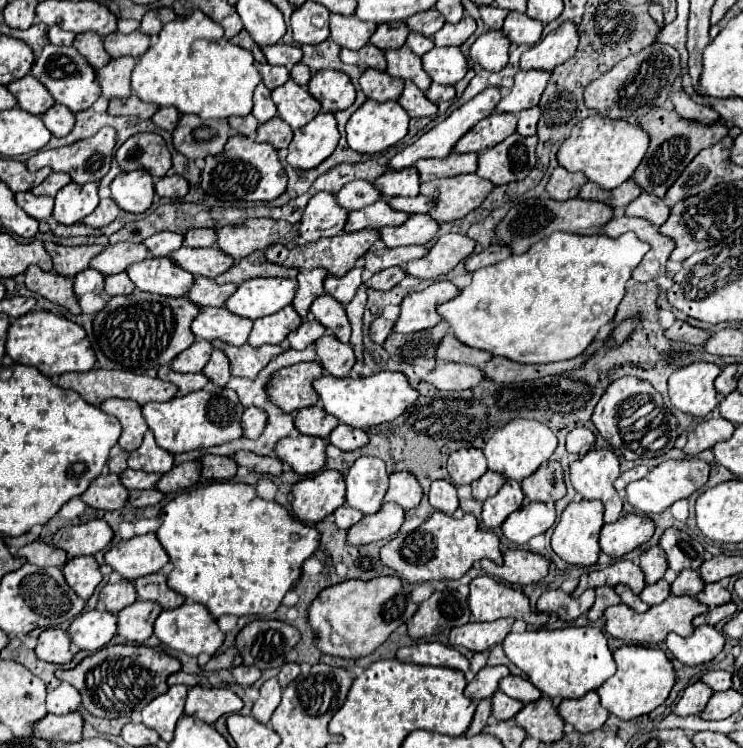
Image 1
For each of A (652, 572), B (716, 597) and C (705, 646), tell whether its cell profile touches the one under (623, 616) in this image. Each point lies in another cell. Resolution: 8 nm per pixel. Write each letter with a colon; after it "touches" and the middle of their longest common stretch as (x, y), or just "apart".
A: apart
B: touches (702, 603)
C: touches (679, 635)

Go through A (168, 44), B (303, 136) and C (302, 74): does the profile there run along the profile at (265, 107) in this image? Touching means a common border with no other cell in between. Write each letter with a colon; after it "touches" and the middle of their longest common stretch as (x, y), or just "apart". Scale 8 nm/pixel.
A: touches (252, 97)
B: apart
C: apart

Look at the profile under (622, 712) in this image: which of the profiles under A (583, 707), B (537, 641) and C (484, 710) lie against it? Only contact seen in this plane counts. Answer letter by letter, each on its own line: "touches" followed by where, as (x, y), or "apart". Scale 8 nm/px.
A: touches (601, 703)
B: touches (612, 674)
C: apart

